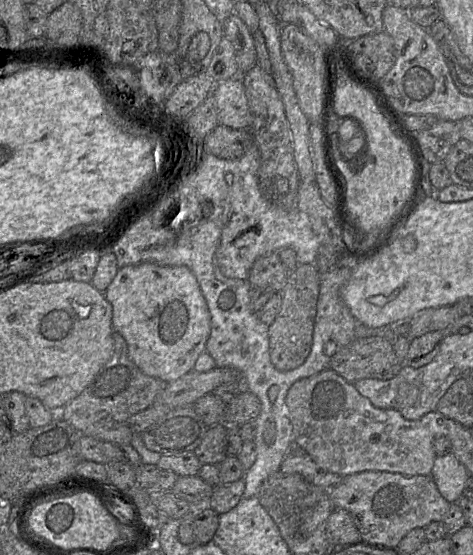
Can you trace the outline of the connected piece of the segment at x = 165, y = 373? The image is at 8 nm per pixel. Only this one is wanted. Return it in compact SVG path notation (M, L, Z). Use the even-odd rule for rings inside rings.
M147 262L119 268L104 296L112 305L113 330L125 339L129 359L145 375L169 383L193 370L199 355L206 349L211 319L198 281L188 267Z

